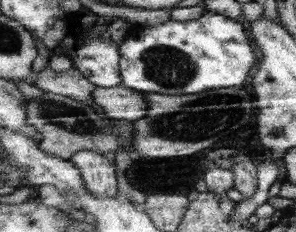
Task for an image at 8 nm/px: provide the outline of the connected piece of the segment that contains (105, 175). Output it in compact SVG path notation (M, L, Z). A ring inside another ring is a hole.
M93 150L77 152L70 160L80 169L85 189L94 198L118 196L114 160L107 159L104 154L98 154Z

